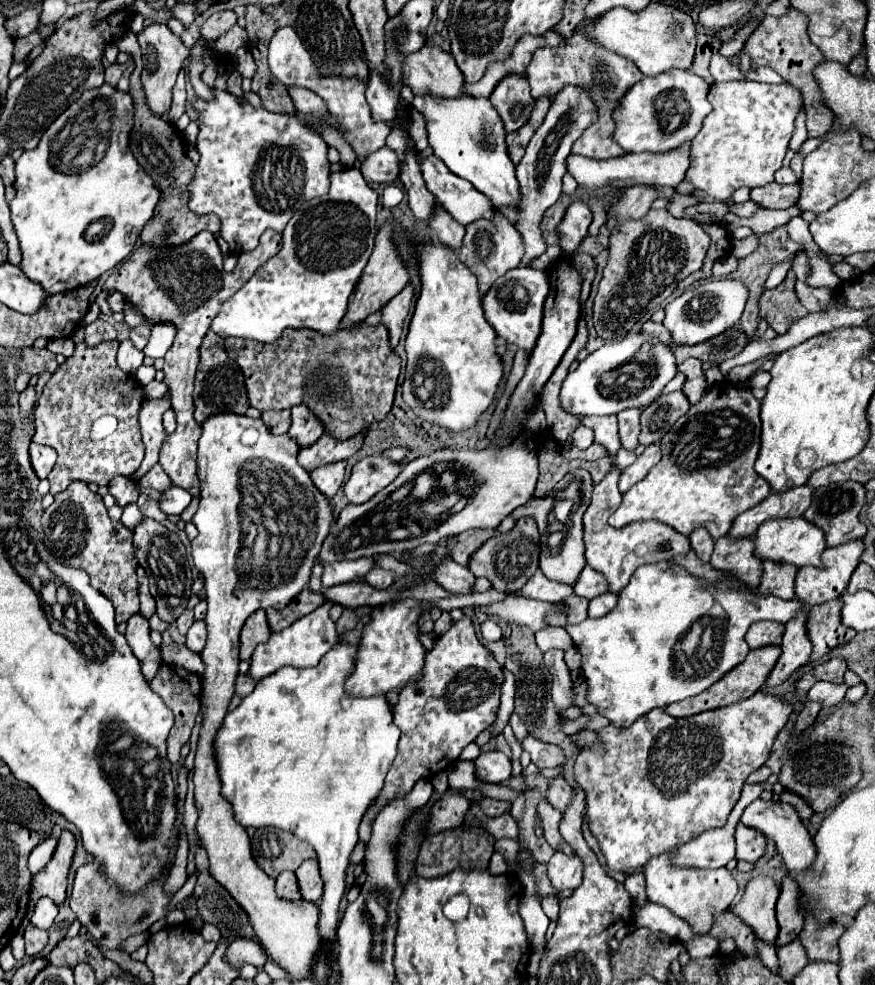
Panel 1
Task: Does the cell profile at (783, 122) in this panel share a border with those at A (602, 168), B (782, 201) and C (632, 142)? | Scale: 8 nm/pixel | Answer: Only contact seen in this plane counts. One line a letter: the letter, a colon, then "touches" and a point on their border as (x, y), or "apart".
A: touches (690, 159)
B: touches (762, 185)
C: touches (710, 105)

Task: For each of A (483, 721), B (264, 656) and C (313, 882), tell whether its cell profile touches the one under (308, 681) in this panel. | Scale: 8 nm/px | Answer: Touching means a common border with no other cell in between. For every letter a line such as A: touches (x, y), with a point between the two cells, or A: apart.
A: touches (396, 752)
B: touches (301, 667)
C: touches (320, 877)

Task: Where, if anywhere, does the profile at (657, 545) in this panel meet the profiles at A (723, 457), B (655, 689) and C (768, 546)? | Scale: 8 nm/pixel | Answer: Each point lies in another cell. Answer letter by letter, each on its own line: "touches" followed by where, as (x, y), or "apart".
A: touches (641, 521)
B: touches (638, 567)
C: apart

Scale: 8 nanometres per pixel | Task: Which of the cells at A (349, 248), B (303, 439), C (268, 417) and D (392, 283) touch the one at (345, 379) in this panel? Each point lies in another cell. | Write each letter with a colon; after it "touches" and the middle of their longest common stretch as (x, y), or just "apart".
A: touches (280, 335)
B: touches (312, 413)
C: touches (275, 408)
D: touches (352, 326)

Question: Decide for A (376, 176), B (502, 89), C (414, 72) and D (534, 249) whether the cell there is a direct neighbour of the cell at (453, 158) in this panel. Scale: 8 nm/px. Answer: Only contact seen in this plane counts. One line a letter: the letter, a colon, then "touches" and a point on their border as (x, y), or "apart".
A: apart
B: touches (498, 114)
C: touches (439, 96)
D: touches (517, 186)

